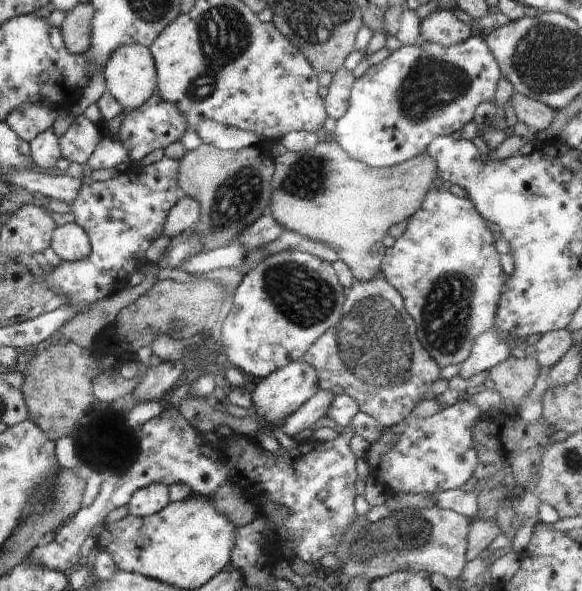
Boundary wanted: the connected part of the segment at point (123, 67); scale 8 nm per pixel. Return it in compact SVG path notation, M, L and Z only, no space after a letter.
M131 44L120 47L103 68L107 91L118 101L123 110L141 107L157 90L157 74L153 56L148 48Z

